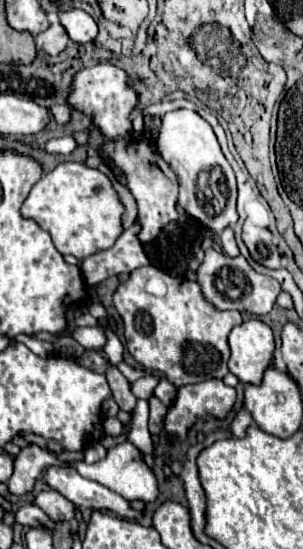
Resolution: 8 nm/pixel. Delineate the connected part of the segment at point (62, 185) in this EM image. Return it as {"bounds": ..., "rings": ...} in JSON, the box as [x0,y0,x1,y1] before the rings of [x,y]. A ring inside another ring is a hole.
{"bounds":[21,161,125,261],"rings":[[[65,161],[45,173],[31,187],[21,213],[35,219],[45,231],[51,233],[59,253],[71,253],[81,261],[97,251],[113,247],[117,237],[123,233],[125,207],[105,173],[87,167],[85,163]]]}

